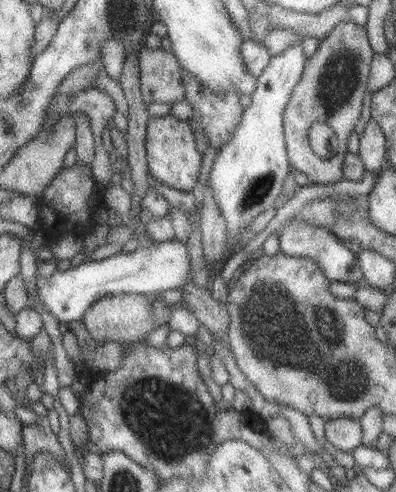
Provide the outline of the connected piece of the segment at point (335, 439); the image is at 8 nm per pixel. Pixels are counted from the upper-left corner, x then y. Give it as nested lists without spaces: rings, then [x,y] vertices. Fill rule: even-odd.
[[[343,417],[324,422],[323,439],[341,455],[350,454],[361,445],[362,429],[358,421]]]

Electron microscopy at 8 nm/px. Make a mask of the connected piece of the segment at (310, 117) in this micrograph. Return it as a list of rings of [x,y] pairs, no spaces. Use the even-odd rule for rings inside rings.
[[[344,20],[319,40],[315,52],[307,57],[299,81],[291,90],[281,115],[288,164],[306,176],[307,184],[331,184],[343,179],[341,167],[347,137],[352,134],[353,126],[359,119],[373,55],[366,31]],[[313,123],[327,124],[335,133],[338,150],[329,158],[318,157],[307,144],[307,131]]]

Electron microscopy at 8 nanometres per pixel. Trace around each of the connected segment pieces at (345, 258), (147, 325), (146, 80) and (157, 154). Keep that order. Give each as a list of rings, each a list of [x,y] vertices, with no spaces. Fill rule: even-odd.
[[[293,217],[284,226],[284,230],[278,236],[279,253],[285,256],[307,257],[315,261],[315,264],[329,282],[362,284],[363,276],[358,267],[358,260],[355,254],[349,251],[345,247],[345,244],[334,235],[329,234],[321,228],[312,228],[307,223],[303,223],[301,219],[295,219]]]
[[[123,293],[118,295],[106,295],[95,300],[83,312],[81,322],[89,336],[100,342],[131,343],[141,341],[150,330],[153,330],[153,319],[151,319],[151,297],[135,293]]]
[[[141,46],[137,64],[138,88],[143,103],[173,104],[182,100],[181,68],[171,52]]]
[[[170,114],[162,117],[150,115],[144,134],[145,160],[149,176],[173,190],[190,192],[199,174],[201,157],[195,149],[195,140],[187,121]]]

